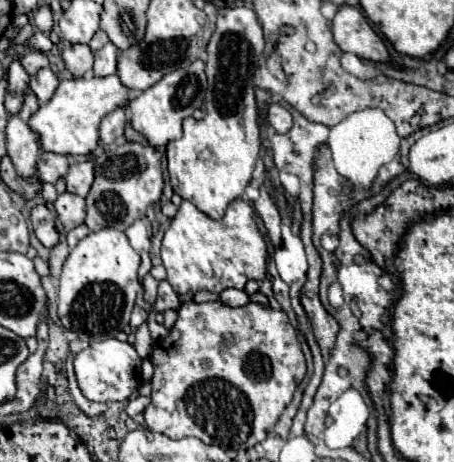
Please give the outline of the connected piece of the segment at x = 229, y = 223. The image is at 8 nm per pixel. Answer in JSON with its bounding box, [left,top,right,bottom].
[161,199,267,295]

